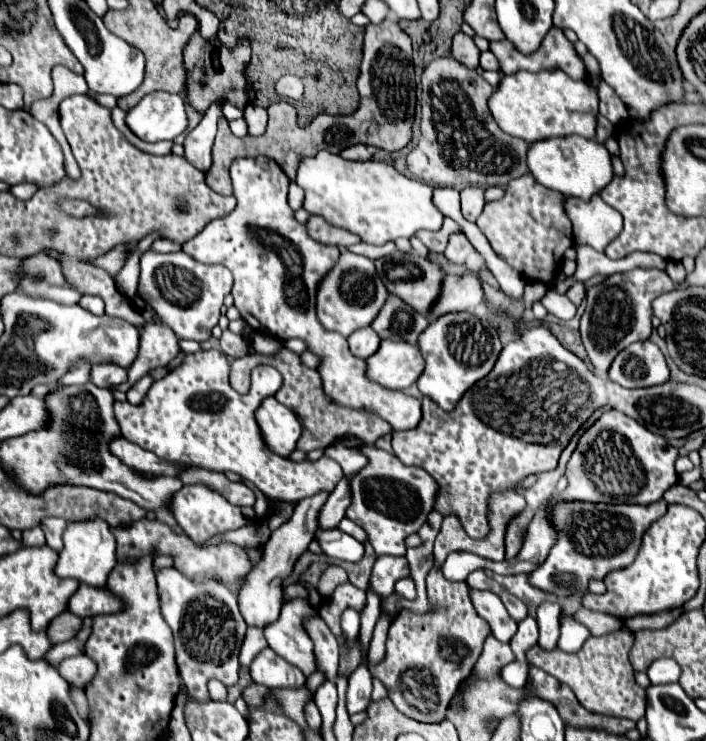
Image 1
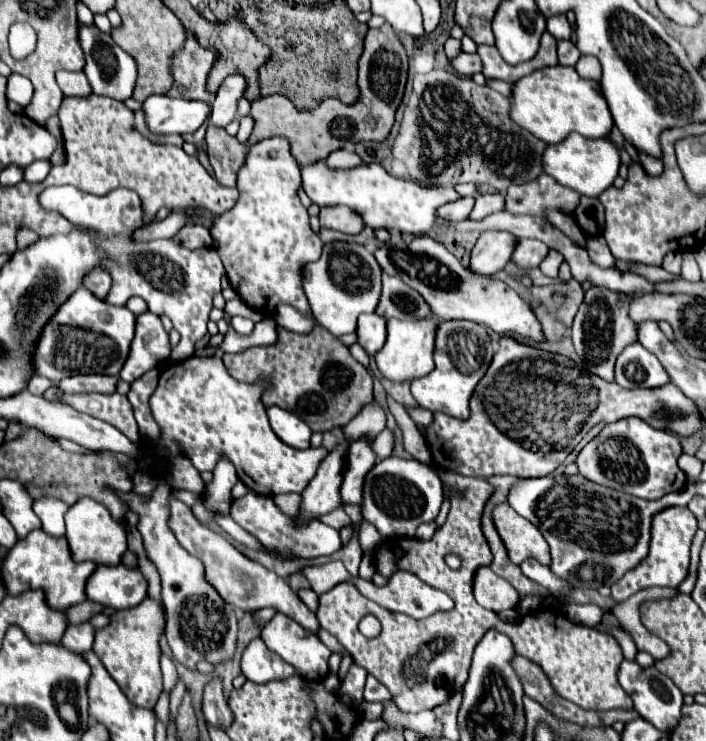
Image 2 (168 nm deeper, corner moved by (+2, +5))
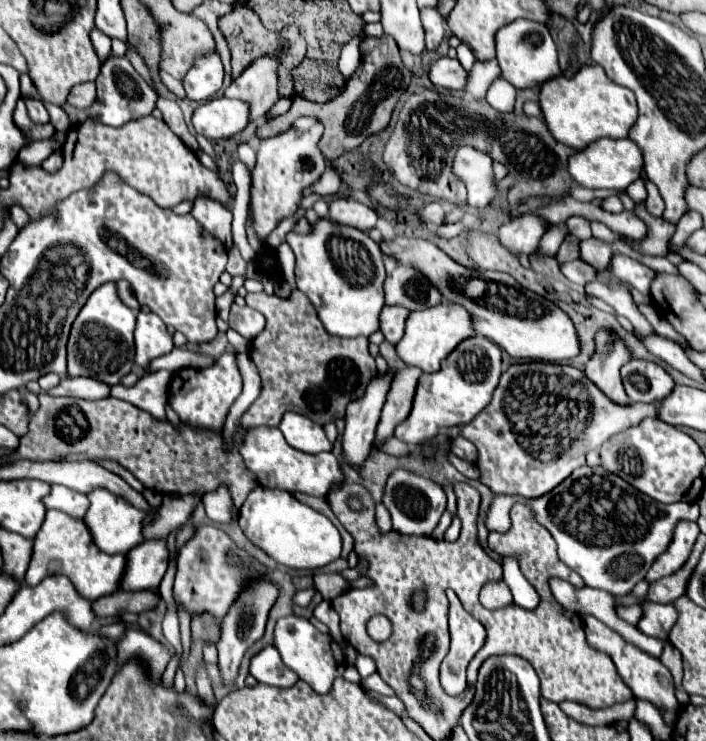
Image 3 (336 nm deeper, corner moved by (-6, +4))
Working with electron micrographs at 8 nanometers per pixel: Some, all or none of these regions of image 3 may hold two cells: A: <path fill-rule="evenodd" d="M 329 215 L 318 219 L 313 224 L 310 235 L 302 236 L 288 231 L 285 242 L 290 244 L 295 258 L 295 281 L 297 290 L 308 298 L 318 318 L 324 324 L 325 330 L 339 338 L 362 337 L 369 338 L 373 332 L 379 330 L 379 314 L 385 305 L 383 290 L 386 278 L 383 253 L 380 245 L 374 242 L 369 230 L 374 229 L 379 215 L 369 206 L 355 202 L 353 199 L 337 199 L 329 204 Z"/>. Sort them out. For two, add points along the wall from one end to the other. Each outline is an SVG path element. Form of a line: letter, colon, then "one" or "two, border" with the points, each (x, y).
A: two, border (328, 216), (332, 221), (351, 225), (366, 233)

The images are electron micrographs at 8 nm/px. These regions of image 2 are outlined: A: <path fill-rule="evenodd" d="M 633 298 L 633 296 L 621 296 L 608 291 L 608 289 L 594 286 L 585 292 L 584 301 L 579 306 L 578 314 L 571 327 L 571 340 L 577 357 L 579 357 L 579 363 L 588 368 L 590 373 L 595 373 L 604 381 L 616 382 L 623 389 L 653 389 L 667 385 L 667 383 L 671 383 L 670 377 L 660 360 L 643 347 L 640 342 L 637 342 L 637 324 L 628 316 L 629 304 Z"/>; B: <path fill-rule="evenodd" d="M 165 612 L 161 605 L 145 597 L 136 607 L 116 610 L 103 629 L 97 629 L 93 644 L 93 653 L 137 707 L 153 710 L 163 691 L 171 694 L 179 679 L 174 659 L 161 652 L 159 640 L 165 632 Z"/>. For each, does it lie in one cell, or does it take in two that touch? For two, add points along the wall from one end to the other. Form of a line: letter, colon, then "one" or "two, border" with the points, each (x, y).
A: two, border (636, 342), (631, 343), (616, 358), (614, 363), (615, 381)
B: two, border (161, 652), (159, 655), (159, 670), (161, 672), (161, 686), (163, 690)

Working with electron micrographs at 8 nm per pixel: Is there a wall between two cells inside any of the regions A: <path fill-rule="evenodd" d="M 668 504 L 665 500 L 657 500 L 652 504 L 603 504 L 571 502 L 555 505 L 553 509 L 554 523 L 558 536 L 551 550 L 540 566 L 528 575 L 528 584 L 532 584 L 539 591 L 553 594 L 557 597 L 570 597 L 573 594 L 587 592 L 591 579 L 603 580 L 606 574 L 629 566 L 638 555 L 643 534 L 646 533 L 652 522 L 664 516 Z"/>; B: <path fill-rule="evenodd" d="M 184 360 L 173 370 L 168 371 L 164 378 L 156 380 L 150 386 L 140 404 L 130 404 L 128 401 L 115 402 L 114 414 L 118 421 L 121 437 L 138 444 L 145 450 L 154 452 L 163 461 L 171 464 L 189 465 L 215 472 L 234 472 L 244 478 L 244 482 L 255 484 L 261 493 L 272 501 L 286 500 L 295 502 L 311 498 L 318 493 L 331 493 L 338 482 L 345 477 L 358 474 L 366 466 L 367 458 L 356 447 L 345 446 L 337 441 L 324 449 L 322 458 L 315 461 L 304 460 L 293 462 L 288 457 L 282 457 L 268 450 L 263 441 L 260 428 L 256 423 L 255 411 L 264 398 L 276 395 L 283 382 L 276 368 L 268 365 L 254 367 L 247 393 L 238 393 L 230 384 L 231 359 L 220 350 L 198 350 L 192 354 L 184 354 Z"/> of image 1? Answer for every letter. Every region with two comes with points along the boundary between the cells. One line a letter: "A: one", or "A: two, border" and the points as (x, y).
A: one
B: two, border (322, 455), (333, 460), (341, 468), (345, 476)

